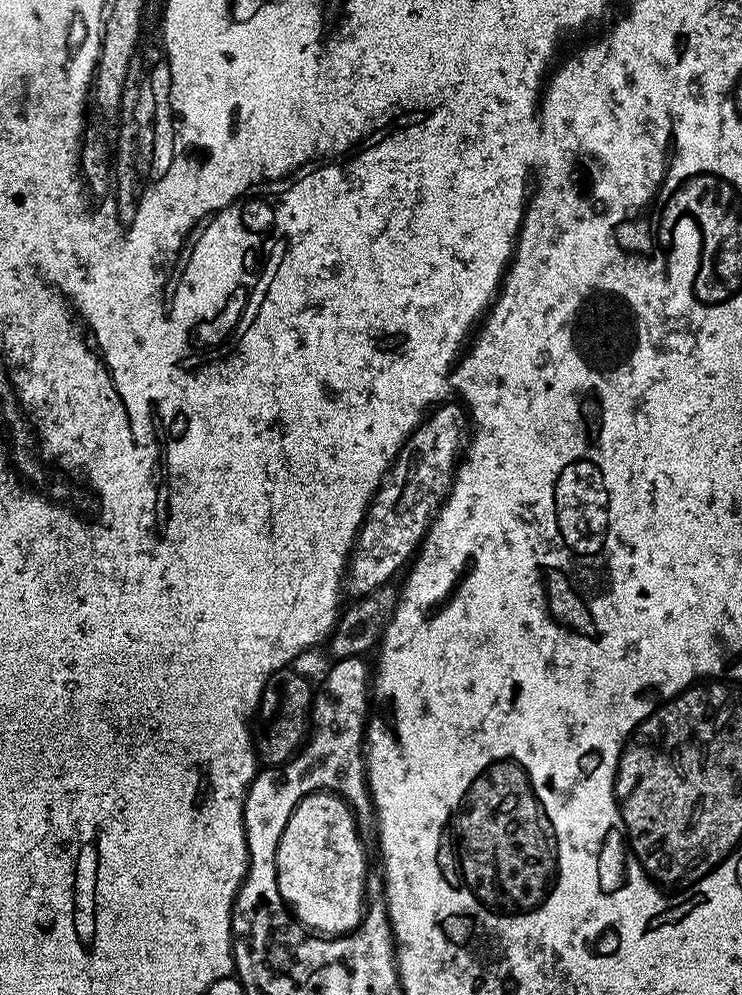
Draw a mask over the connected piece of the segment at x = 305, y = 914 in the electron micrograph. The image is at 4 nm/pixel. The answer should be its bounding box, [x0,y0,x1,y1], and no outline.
[275,792,368,935]

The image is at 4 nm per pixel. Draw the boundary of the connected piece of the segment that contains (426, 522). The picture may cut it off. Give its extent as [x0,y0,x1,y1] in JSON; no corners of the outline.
[343,403,466,598]

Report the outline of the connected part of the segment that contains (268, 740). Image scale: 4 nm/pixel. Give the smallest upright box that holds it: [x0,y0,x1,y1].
[254,666,314,766]

